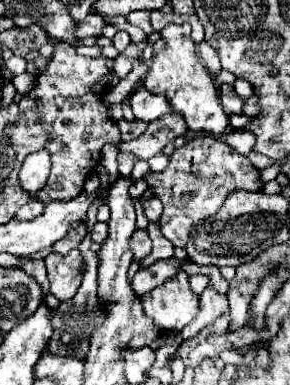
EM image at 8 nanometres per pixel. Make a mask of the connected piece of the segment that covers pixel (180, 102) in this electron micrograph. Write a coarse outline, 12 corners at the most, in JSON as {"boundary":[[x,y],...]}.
{"boundary":[[169,23],[147,63],[145,89],[163,93],[189,129],[225,131],[191,27]]}

